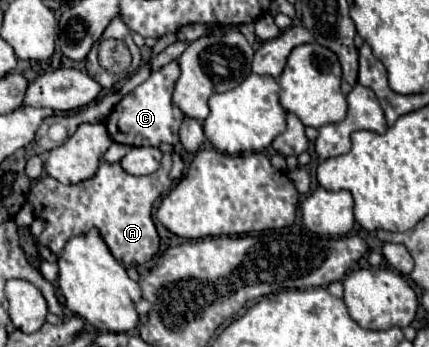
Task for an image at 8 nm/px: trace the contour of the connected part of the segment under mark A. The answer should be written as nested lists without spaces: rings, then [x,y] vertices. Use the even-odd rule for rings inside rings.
[[[164,153],[160,169],[144,177],[128,175],[120,163],[104,161],[92,179],[82,181],[78,185],[62,185],[52,177],[34,181],[28,195],[28,203],[32,205],[34,215],[46,225],[42,235],[38,237],[40,243],[46,245],[54,255],[60,255],[70,237],[86,235],[90,229],[98,229],[110,253],[122,265],[128,267],[148,263],[160,247],[160,235],[152,221],[152,205],[172,187],[172,181],[168,179],[170,167],[172,157],[170,153]]]

